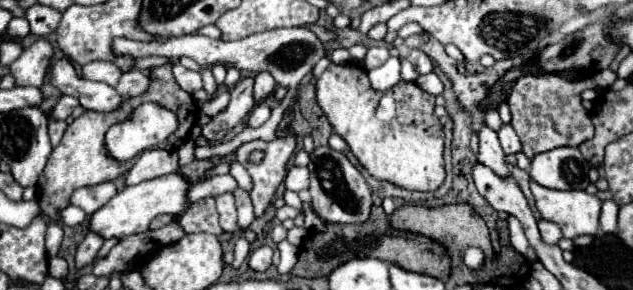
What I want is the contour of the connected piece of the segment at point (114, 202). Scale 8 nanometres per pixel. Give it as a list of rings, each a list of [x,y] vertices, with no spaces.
[[[173,172],[167,176],[159,176],[153,180],[145,180],[137,186],[127,186],[125,190],[117,192],[103,208],[99,208],[91,216],[91,230],[101,234],[103,238],[125,238],[131,234],[141,234],[149,230],[149,224],[153,218],[161,214],[183,214],[187,208],[187,190],[191,188],[191,182],[181,174]]]

